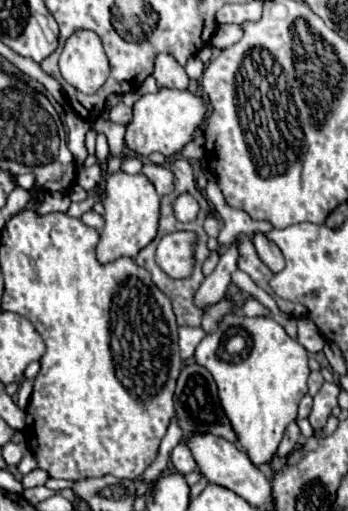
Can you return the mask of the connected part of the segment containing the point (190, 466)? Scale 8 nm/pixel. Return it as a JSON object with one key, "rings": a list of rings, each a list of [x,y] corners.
{"rings":[[[180,441],[180,443],[174,447],[174,451],[172,451],[172,463],[174,463],[176,471],[178,471],[178,473],[184,473],[184,475],[198,469],[192,453],[188,451],[188,447],[186,447],[182,441]]]}

